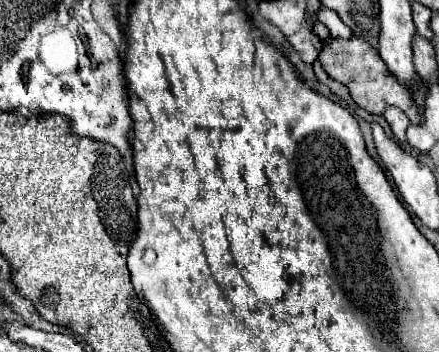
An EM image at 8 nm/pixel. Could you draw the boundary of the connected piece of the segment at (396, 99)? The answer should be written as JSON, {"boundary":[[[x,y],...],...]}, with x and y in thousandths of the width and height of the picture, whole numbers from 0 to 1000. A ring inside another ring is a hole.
{"boundary":[[[800,105],[800,111],[759,111],[754,122],[736,128],[736,145],[727,156],[727,173],[736,185],[736,196],[749,207],[749,219],[777,230],[781,241],[795,247],[804,287],[836,310],[841,321],[854,327],[872,327],[872,315],[891,298],[918,310],[932,332],[941,355],[959,349],[959,321],[954,304],[941,287],[936,259],[913,241],[882,196],[877,173],[868,173],[868,156],[859,151],[859,139],[850,139],[845,128],[831,128],[831,116],[822,116],[818,105]]]}

